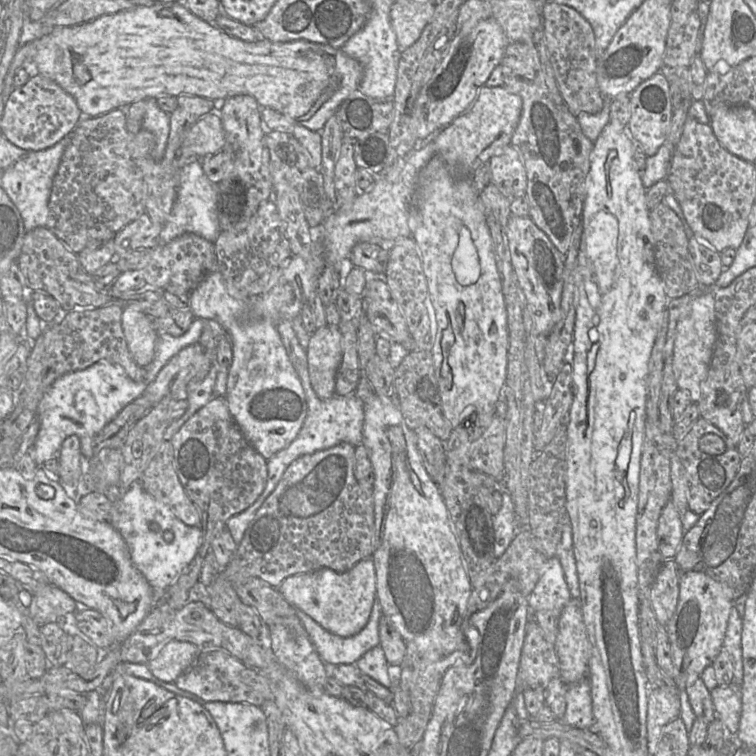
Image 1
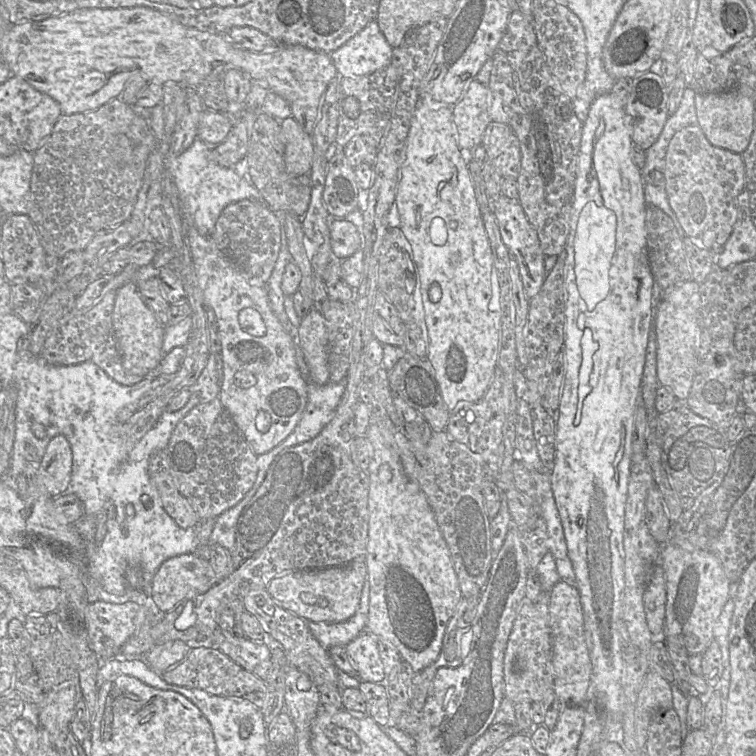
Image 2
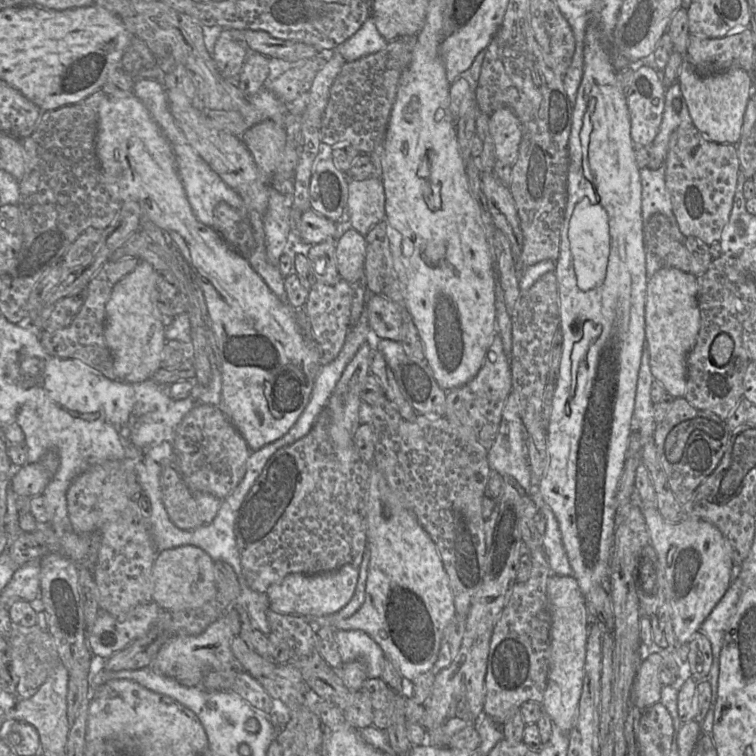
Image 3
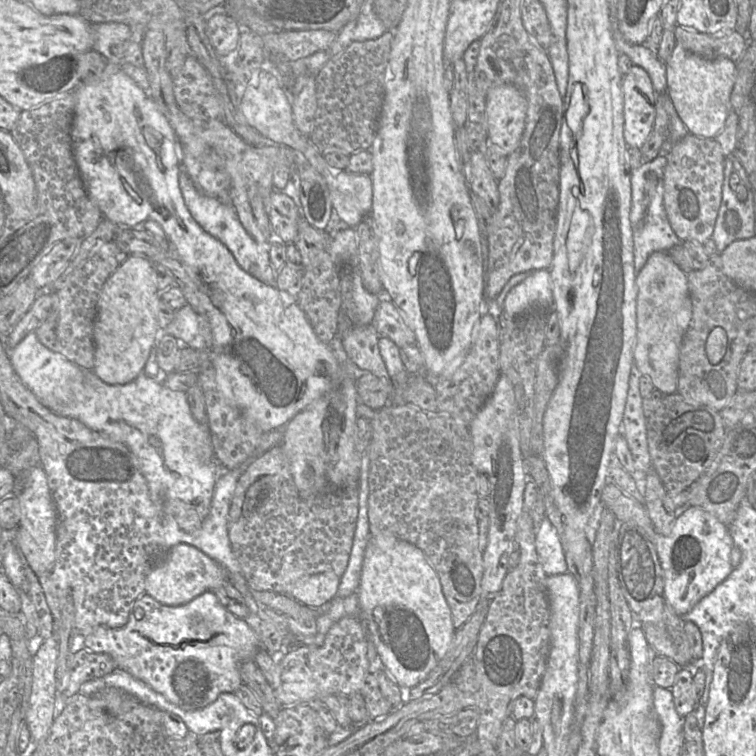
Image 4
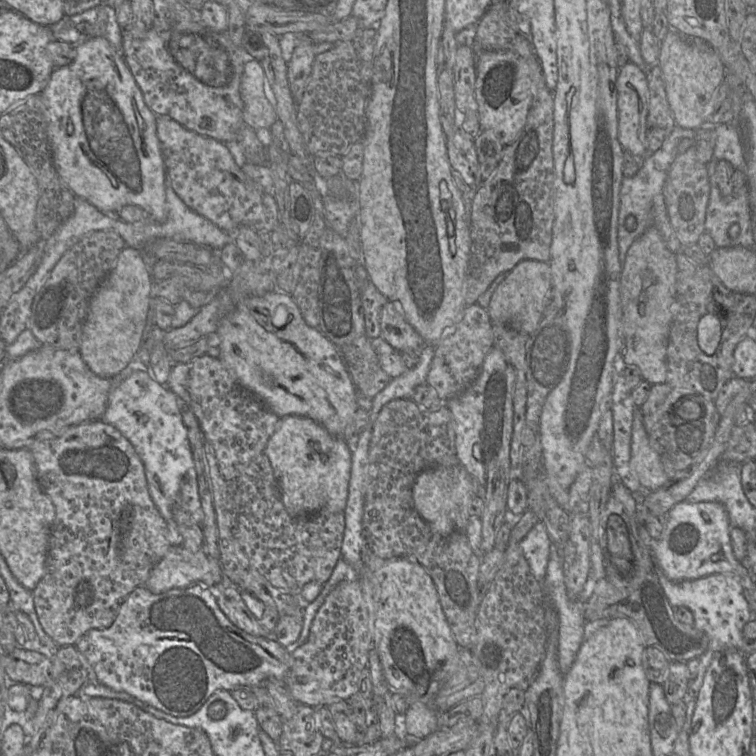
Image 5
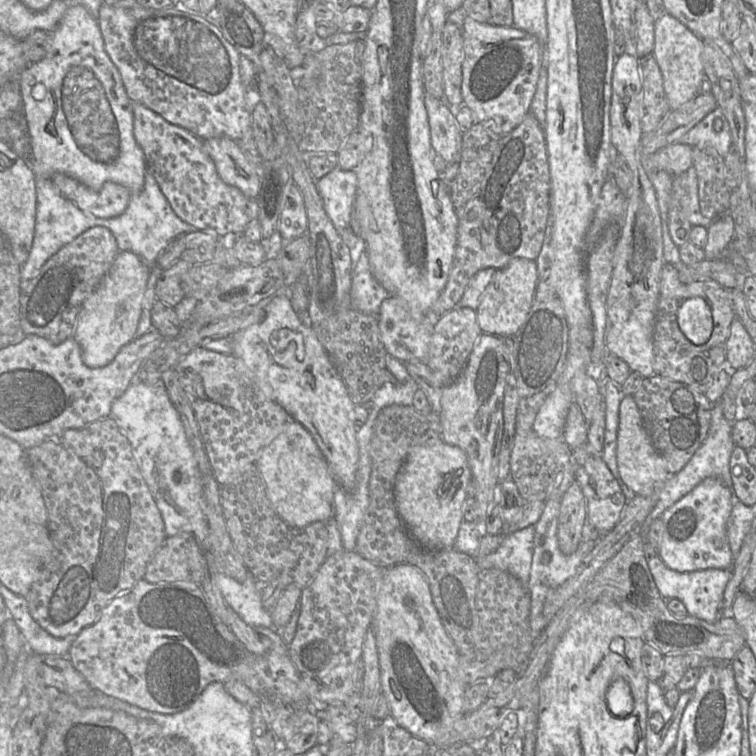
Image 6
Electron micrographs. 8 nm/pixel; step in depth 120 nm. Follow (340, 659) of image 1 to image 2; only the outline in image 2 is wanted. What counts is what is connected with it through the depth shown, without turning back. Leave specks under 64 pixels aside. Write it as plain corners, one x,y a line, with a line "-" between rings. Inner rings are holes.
368,576
364,583
360,603
355,614
343,622
308,621
314,637
325,649
332,646
345,647
349,642
365,632
369,610

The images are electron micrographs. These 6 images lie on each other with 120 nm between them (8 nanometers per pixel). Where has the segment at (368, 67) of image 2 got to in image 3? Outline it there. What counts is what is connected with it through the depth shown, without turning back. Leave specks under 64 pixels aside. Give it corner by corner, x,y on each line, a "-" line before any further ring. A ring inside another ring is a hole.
369,17
349,39
333,51
340,53
346,62
352,62
383,50
387,43
379,33
373,18

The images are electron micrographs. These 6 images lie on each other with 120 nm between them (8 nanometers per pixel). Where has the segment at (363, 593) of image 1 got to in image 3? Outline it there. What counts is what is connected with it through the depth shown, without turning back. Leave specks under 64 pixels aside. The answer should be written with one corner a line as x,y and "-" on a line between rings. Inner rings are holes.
344,565
319,574
289,574
267,591
269,608
300,617
328,616
339,612
352,599
359,577
359,567

